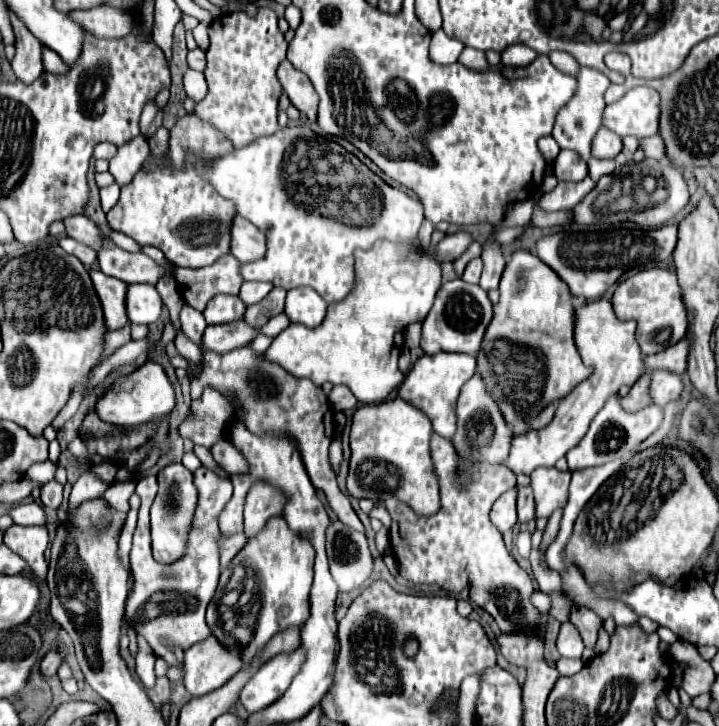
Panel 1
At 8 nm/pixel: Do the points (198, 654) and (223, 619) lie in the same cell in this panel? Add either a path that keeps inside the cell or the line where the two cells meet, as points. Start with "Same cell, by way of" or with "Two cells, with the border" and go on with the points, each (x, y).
Two cells, with the border (213, 635), (222, 643), (222, 646), (225, 646), (228, 650), (230, 650), (232, 654), (239, 656), (242, 659), (243, 665)

